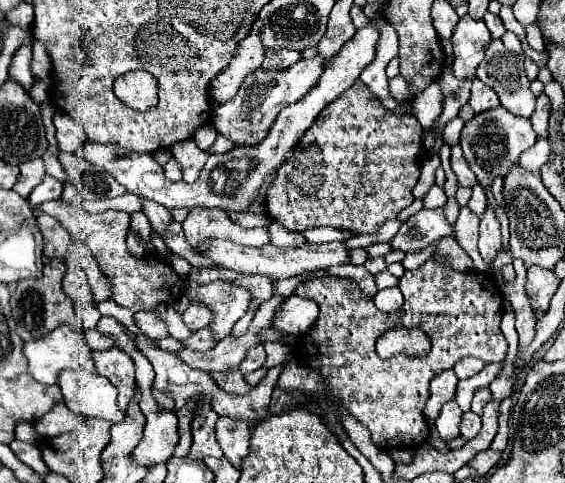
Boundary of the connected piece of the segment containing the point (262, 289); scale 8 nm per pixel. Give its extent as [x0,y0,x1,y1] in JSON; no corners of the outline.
[230,275,274,305]

